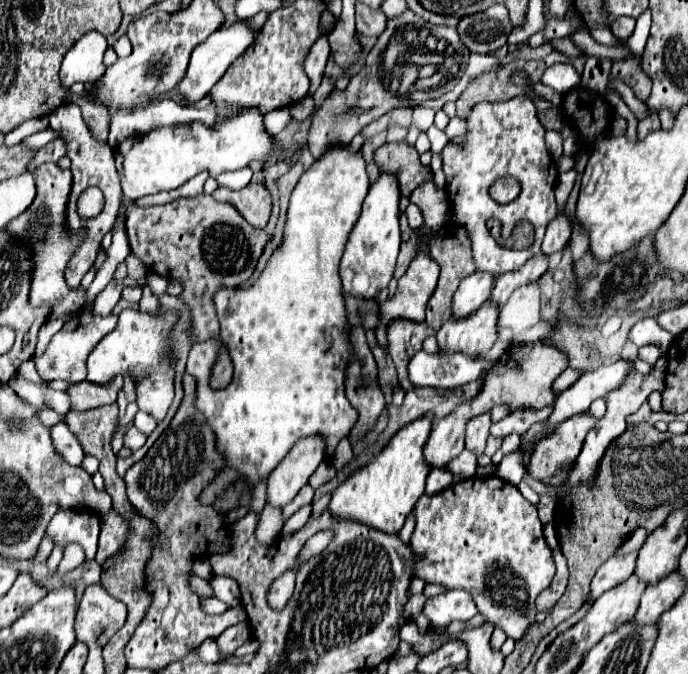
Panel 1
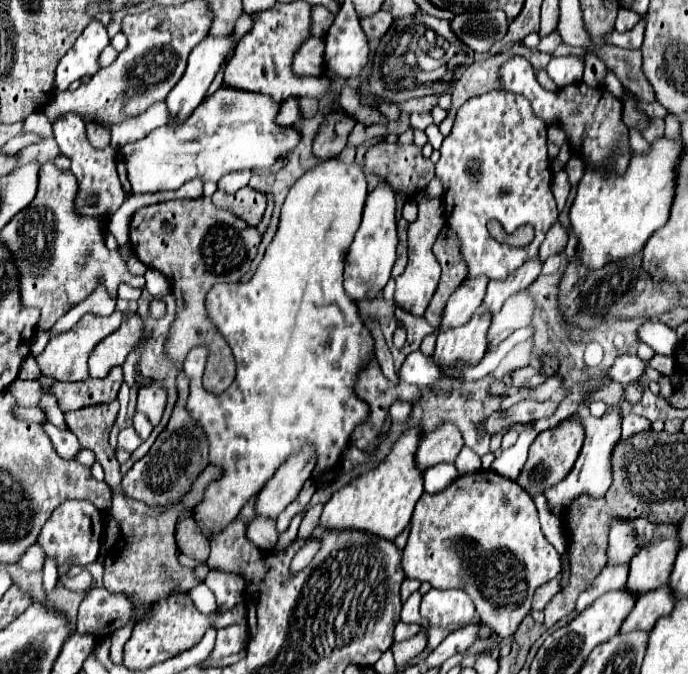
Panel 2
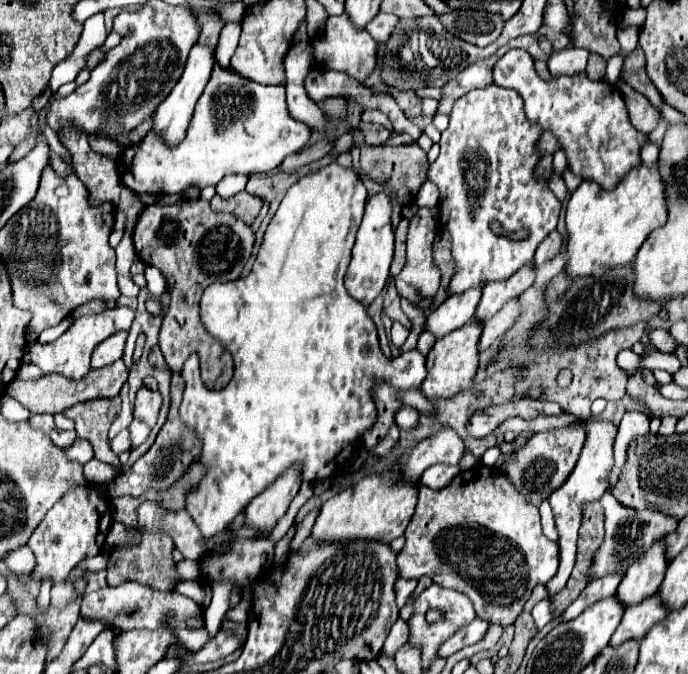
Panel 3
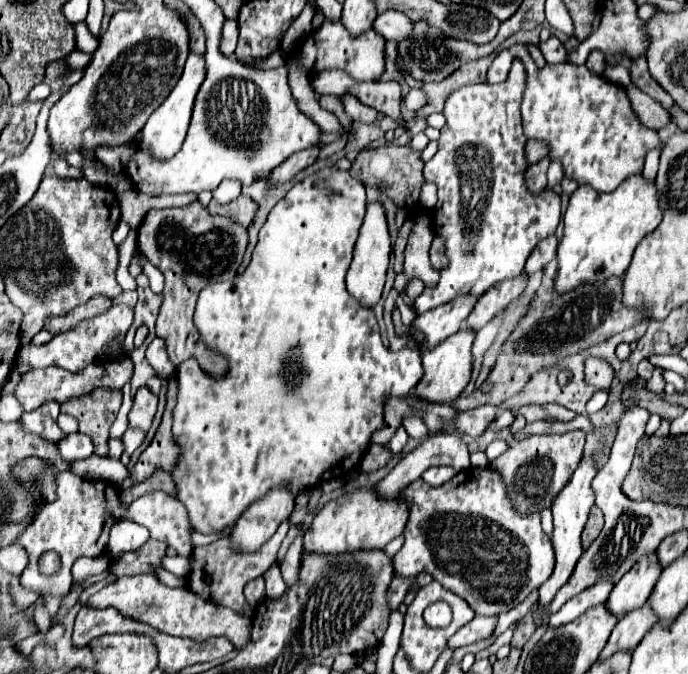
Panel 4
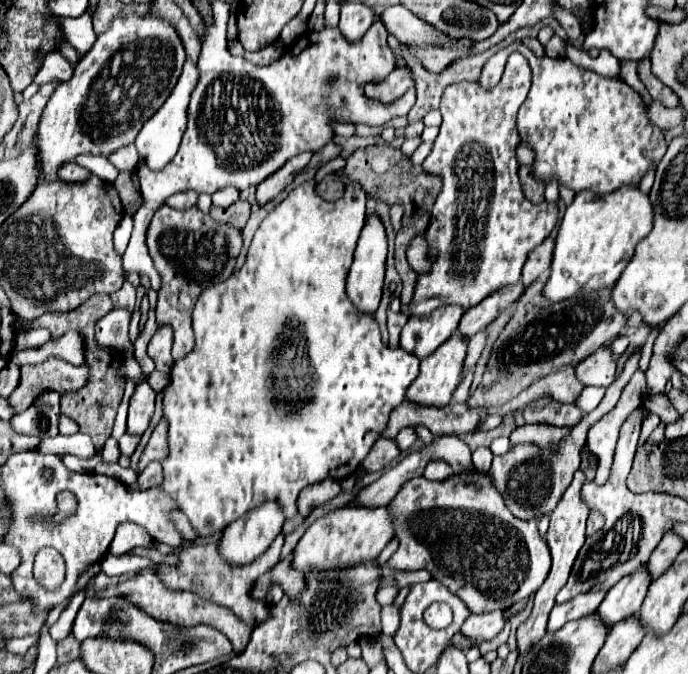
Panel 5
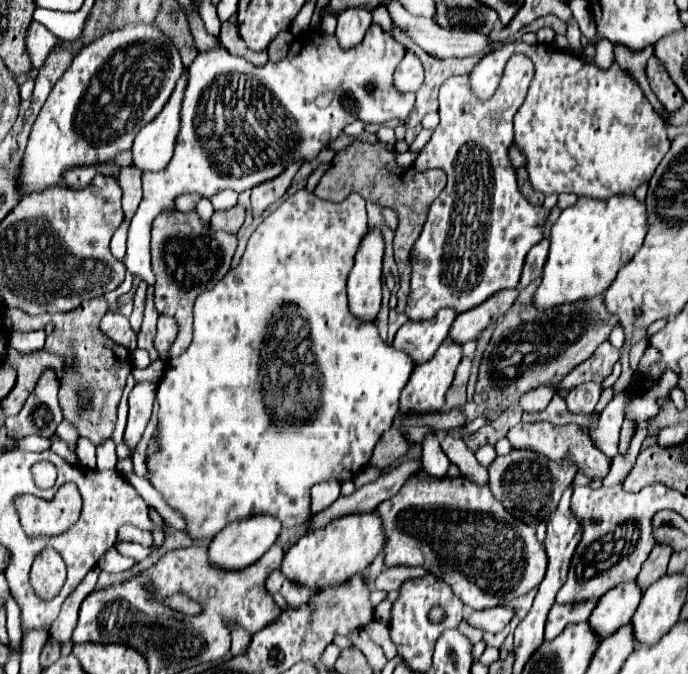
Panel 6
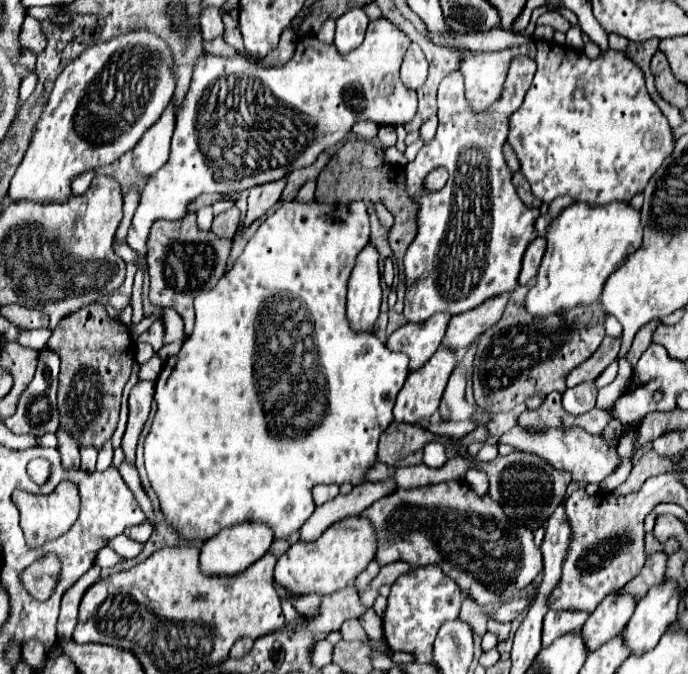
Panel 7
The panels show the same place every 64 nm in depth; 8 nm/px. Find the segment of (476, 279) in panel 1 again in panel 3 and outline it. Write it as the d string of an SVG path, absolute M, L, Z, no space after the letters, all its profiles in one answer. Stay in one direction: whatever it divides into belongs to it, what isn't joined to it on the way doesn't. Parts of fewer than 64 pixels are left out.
M472 288L460 296L450 296L436 310L426 316L424 328L432 332L436 338L444 338L446 334L458 330L474 318L474 310L482 296L480 288Z

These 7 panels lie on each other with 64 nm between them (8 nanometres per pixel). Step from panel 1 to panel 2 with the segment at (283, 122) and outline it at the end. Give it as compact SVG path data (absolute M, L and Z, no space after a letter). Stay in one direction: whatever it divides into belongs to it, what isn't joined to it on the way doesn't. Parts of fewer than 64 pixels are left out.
M290 96L288 100L282 102L282 110L280 110L280 116L278 116L278 124L296 124L296 122L302 122L304 120L304 114L300 110L300 96Z

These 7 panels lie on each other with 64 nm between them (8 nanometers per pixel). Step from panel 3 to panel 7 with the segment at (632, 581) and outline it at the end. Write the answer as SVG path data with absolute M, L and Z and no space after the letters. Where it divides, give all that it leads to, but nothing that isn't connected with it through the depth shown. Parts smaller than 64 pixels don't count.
M618 592L608 596L608 600L602 600L600 608L596 608L596 612L592 612L582 626L584 644L588 644L586 648L592 652L604 642L616 638L626 628L634 608L634 600L630 596L620 596Z

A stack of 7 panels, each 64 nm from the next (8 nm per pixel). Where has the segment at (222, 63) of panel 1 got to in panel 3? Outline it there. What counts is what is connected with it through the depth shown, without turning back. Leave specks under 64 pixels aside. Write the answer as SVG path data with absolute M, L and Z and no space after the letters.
M196 44L192 48L190 56L188 56L188 62L186 62L182 78L178 80L178 84L174 86L174 90L168 94L168 98L154 112L154 120L152 120L150 132L154 136L158 136L160 140L164 140L172 148L176 148L184 140L184 136L186 136L186 128L190 124L196 100L200 98L200 94L202 94L202 90L204 90L204 86L206 86L206 82L210 78L212 64L214 64L214 52L216 52L214 46L200 46L200 44Z

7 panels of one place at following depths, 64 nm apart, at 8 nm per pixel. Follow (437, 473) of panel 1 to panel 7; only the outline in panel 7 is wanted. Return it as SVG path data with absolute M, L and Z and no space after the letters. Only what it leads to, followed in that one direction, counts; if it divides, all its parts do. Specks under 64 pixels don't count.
M428 442L424 446L424 464L430 468L440 468L446 462L446 452L440 442Z

